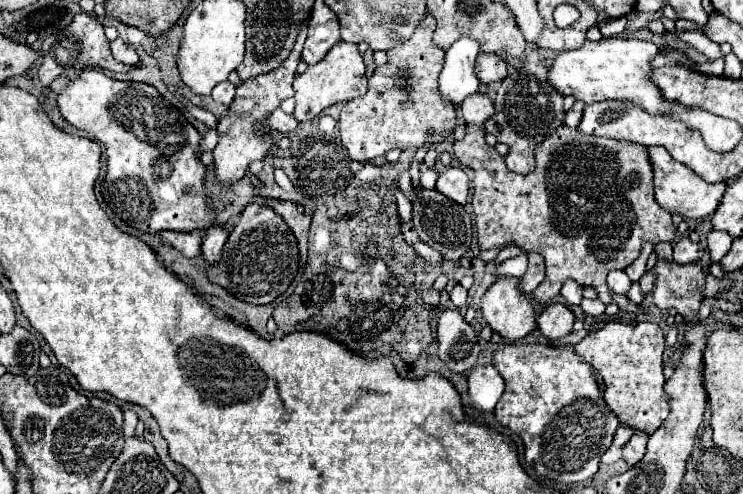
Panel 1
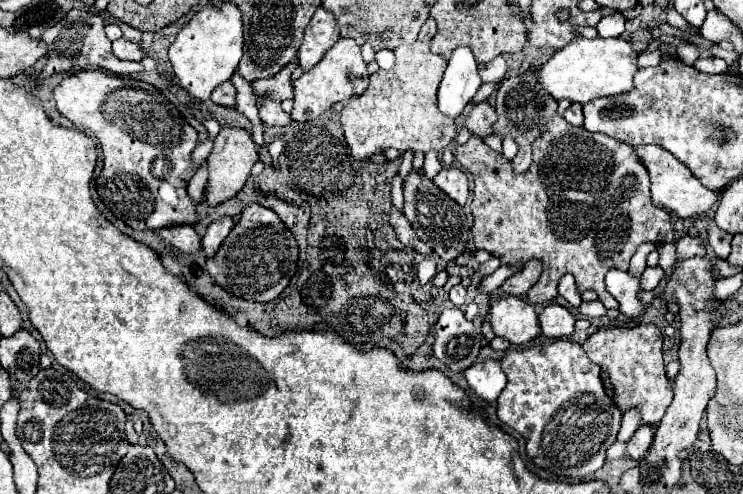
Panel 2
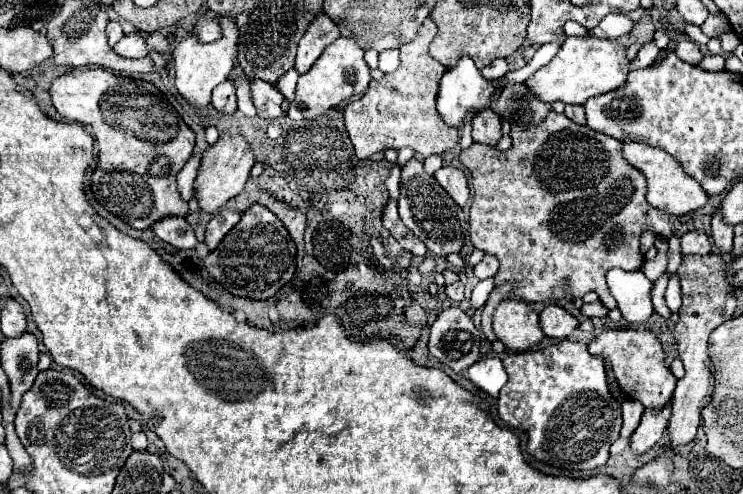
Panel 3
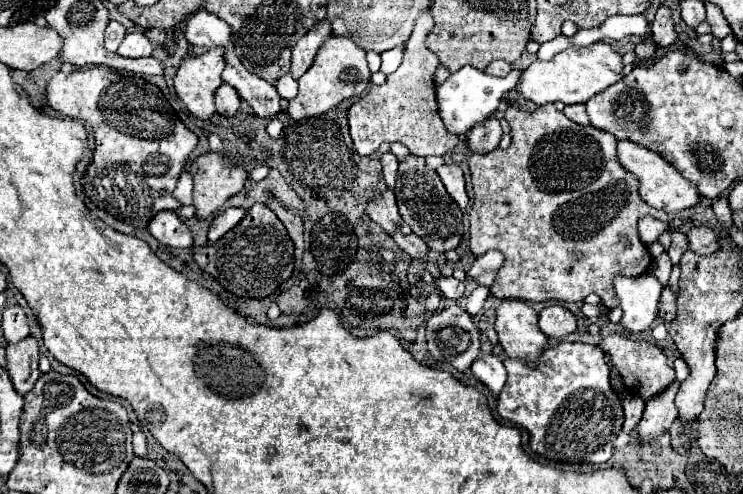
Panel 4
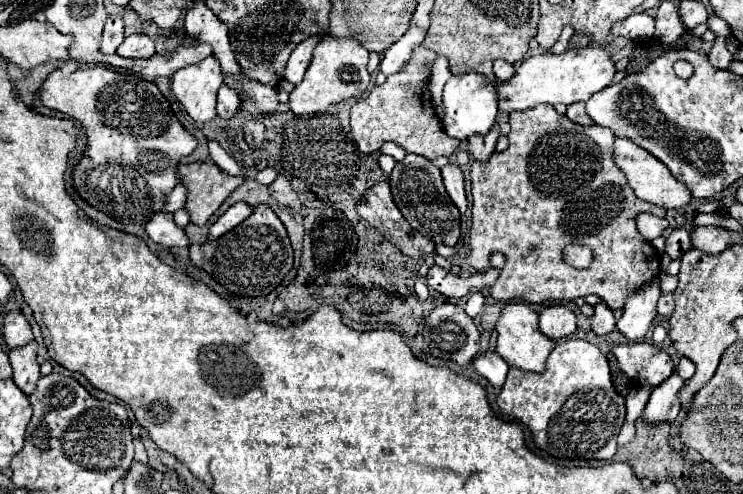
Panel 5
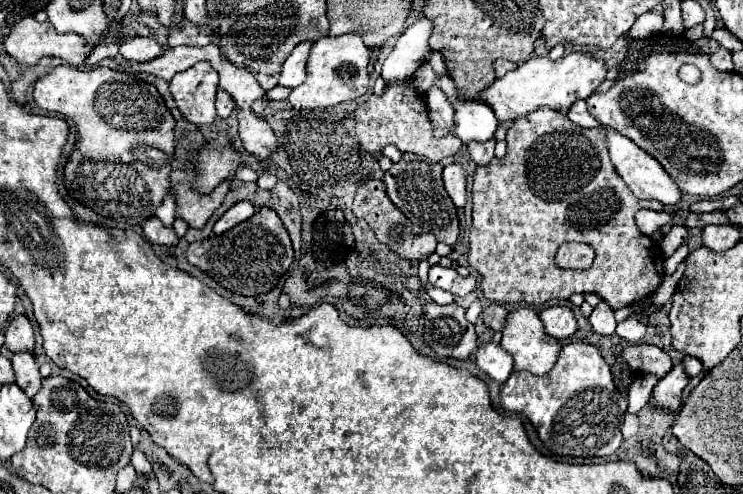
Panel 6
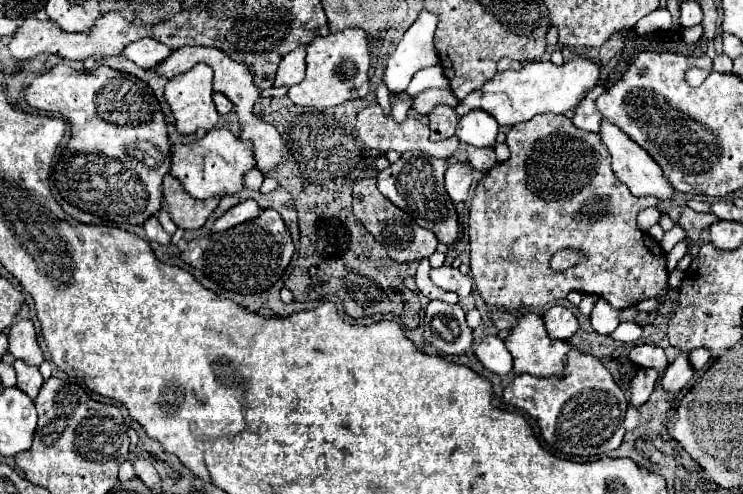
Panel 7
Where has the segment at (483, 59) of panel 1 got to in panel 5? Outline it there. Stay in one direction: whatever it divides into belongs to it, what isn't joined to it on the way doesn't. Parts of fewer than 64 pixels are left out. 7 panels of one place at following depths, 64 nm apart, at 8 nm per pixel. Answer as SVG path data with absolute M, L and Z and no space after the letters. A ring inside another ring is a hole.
M494 60L494 76L498 80L508 80L514 76L514 72L516 72L514 64L510 64L506 60Z

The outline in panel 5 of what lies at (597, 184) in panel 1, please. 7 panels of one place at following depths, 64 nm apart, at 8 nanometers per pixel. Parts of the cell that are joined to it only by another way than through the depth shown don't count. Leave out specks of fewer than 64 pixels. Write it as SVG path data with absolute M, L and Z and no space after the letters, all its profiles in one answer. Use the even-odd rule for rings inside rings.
M540 104L528 112L510 112L510 146L504 150L504 152L494 152L486 162L480 162L480 160L474 160L472 162L472 170L470 170L470 178L472 178L472 228L470 228L470 266L474 270L486 270L490 268L488 266L488 256L492 252L502 252L506 254L506 266L500 270L500 276L496 280L496 284L488 290L488 294L494 298L494 300L500 300L500 302L512 302L512 300L524 300L524 302L532 302L532 304L544 304L548 300L576 300L576 298L584 298L588 294L596 294L600 296L612 310L616 308L622 308L624 306L624 298L626 298L626 292L628 290L634 290L638 286L642 286L644 282L652 280L658 276L658 270L660 270L660 260L658 260L658 252L640 236L638 228L636 228L636 216L640 212L650 212L654 216L660 216L664 218L666 216L666 210L660 208L660 206L654 206L654 204L648 204L640 198L636 198L636 194L632 192L630 184L628 184L628 178L624 176L624 172L620 172L620 168L616 168L616 162L612 160L612 144L614 144L614 134L612 130L608 128L600 128L600 126L580 126L572 120L568 120L566 116L558 114L554 110L554 106L550 104ZM568 244L584 244L584 246L590 246L592 248L592 264L588 268L574 268L570 264L564 262L564 248Z

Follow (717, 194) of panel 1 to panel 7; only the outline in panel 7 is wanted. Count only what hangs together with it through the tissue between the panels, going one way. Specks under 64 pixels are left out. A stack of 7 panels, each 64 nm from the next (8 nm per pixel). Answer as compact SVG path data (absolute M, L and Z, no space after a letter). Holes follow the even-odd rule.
M602 120L600 136L612 156L612 170L614 170L616 178L620 182L624 182L634 196L656 196L658 200L670 200L674 196L674 188L672 188L670 180L662 174L662 168L654 162L654 158L646 150L642 150L634 140L630 140L618 126Z

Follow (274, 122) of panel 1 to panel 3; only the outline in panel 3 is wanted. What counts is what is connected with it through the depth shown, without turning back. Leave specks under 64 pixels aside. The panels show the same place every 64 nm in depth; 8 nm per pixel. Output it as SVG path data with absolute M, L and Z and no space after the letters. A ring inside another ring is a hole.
M258 78L250 82L252 82L252 100L258 110L258 116L270 122L284 118L286 114L280 108L280 104L284 102L284 96L278 92L278 88L272 88L272 84Z

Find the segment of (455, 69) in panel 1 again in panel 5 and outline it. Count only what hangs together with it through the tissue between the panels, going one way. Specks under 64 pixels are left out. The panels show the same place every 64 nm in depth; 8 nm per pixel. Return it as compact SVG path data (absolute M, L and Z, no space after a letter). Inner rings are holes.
M466 72L460 76L452 76L442 94L442 118L444 118L444 130L448 136L454 136L458 140L470 138L472 134L484 134L492 128L496 114L498 114L498 88L500 82L488 80L478 72Z

